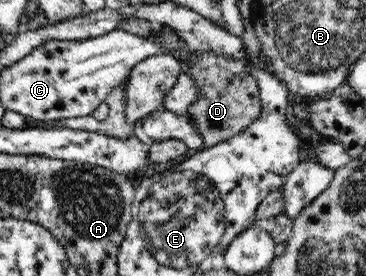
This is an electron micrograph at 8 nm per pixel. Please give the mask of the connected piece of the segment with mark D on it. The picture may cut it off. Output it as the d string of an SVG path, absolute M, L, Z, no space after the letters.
M199 50L185 63L184 72L195 84L195 99L186 107L185 114L192 119L195 131L203 140L204 149L234 138L256 118L260 118L257 80L249 73L242 59L212 50Z

